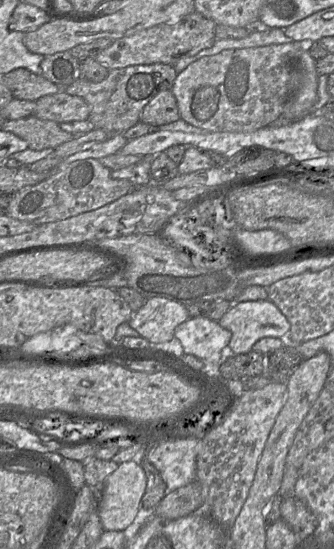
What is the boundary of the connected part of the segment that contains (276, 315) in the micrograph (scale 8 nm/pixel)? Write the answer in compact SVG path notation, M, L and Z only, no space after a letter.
M269 299L233 303L218 322L232 333L229 347L236 355L249 353L254 344L264 337L286 337L289 340L289 321Z

